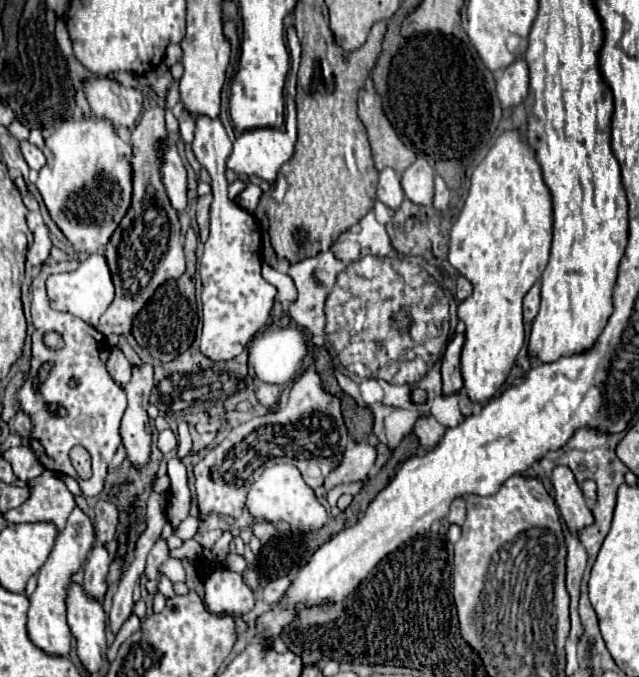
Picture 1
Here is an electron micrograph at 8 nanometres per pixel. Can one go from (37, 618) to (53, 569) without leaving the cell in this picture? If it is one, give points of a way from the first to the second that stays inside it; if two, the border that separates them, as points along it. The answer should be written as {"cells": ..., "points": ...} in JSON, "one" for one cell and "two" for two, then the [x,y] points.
{"cells":"one","points":[[45,586]]}

